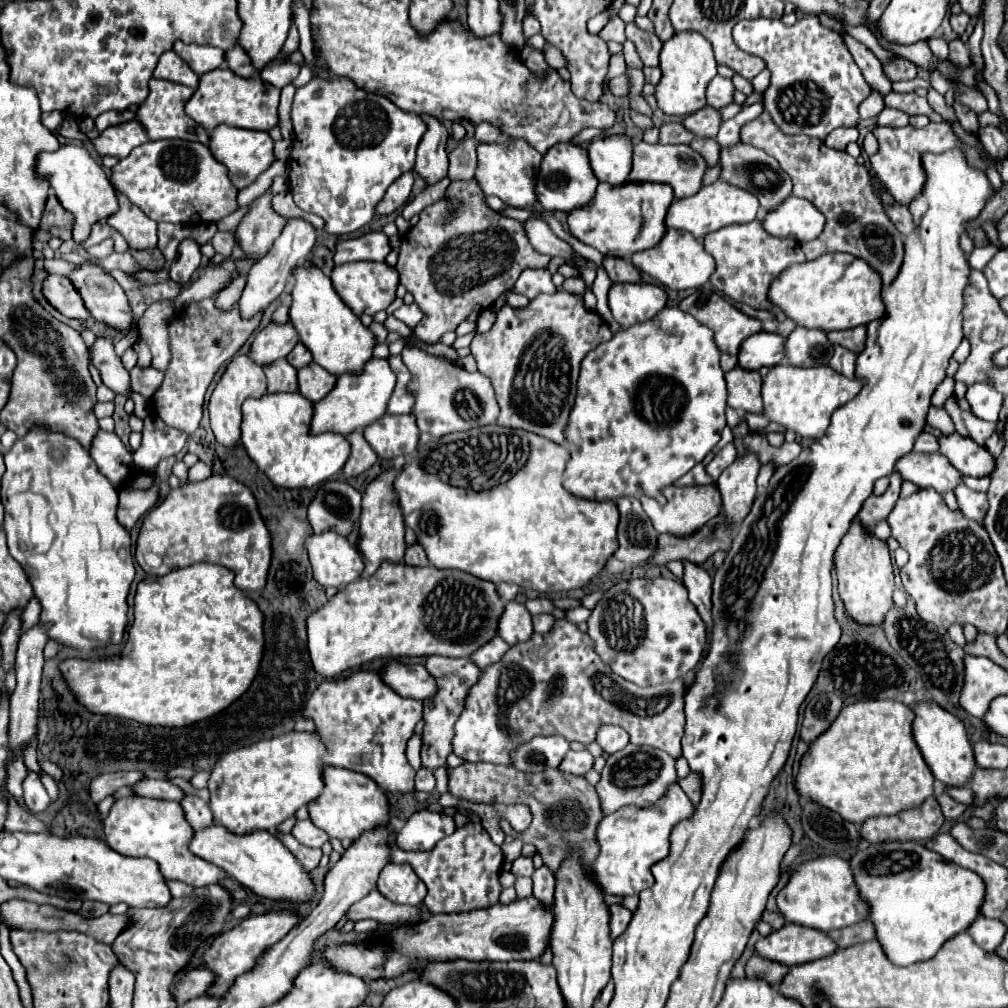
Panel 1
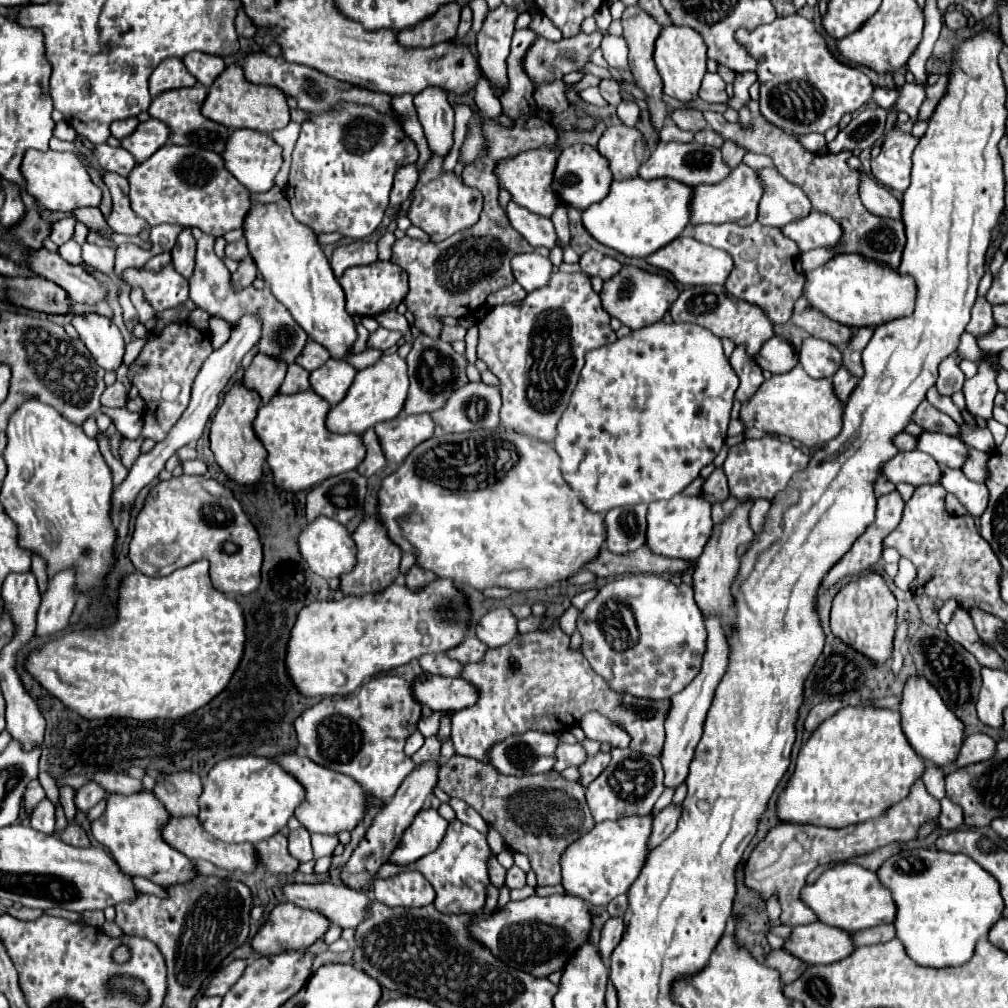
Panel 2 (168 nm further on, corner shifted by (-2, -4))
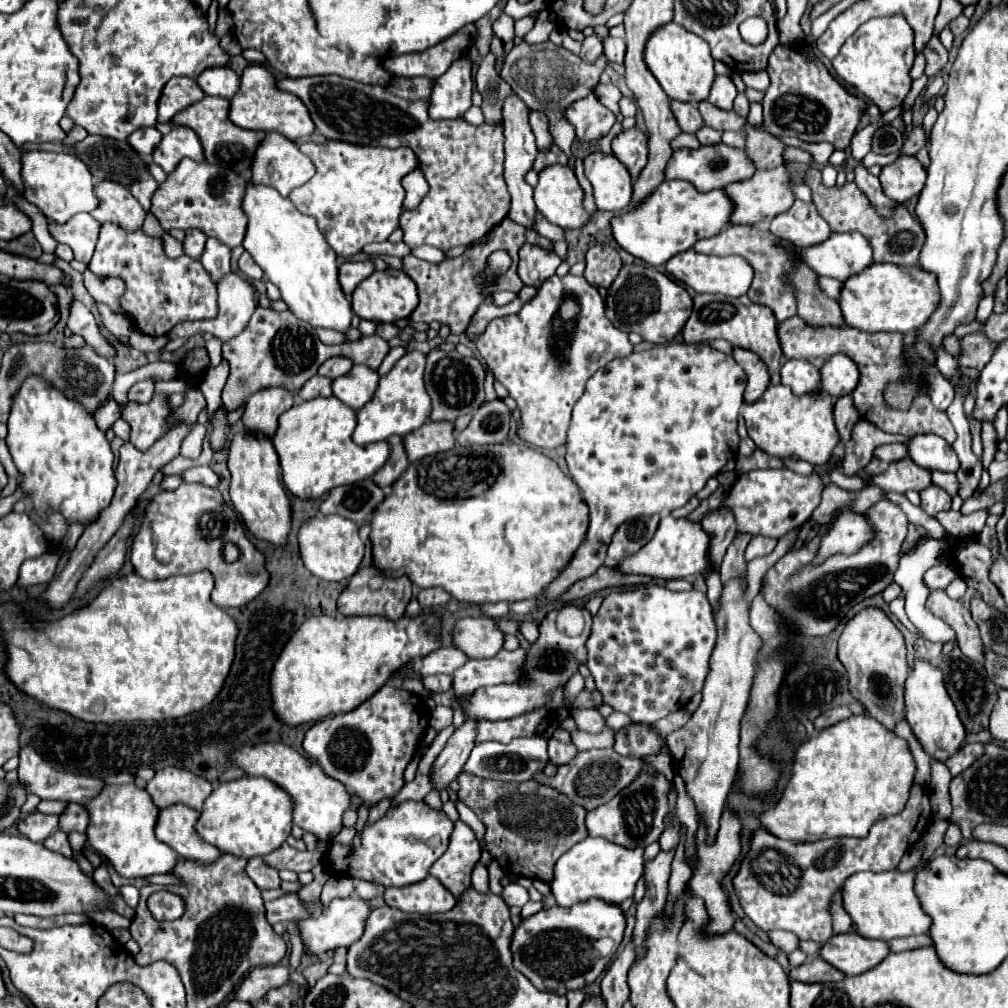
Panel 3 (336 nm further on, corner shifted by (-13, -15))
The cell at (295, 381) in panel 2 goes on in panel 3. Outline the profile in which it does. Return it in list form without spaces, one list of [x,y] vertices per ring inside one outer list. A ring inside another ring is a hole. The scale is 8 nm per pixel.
[[[315,375],[315,377],[311,377],[311,379],[301,387],[301,391],[299,391],[297,395],[299,395],[303,401],[315,399],[315,397],[331,397],[331,379],[329,379],[329,377]]]

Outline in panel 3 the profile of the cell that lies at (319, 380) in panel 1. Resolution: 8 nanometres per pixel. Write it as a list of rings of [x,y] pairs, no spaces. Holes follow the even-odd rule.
[[[355,365],[347,375],[337,377],[331,389],[339,401],[349,405],[353,411],[357,411],[373,397],[377,389],[377,381],[379,381],[377,371],[365,365]]]

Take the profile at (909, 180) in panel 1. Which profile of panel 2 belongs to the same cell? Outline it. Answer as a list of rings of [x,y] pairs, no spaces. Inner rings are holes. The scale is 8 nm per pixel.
[[[890,130],[884,136],[880,154],[872,160],[872,176],[886,188],[904,192],[910,186],[910,168],[912,152],[918,144],[918,138],[912,134],[902,134]]]

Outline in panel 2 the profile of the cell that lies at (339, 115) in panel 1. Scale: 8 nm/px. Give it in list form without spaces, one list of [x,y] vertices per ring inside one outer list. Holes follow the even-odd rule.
[[[340,104],[336,112],[326,116],[312,116],[312,120],[302,124],[300,138],[292,150],[290,178],[284,192],[292,206],[294,218],[314,228],[316,234],[340,232],[348,238],[366,238],[380,226],[384,218],[396,170],[416,160],[416,144],[394,120],[390,120],[390,116],[380,114],[368,106]]]

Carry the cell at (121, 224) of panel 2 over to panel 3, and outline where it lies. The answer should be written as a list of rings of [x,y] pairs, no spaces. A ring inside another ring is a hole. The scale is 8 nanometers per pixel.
[[[101,181],[95,185],[95,193],[101,205],[91,215],[99,223],[117,223],[125,231],[141,229],[147,213],[127,187],[113,181]]]

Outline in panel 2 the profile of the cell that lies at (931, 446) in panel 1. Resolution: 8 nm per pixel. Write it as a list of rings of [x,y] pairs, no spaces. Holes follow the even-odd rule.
[[[906,432],[896,434],[896,436],[892,438],[892,442],[894,442],[894,446],[896,446],[898,450],[916,450],[916,438],[910,436],[910,434],[906,434]]]

